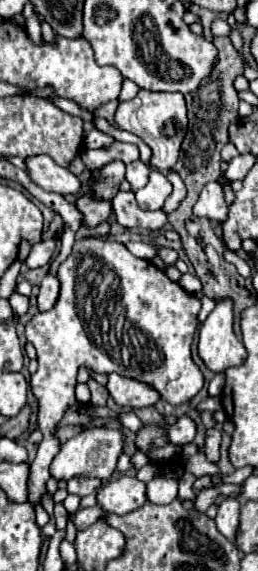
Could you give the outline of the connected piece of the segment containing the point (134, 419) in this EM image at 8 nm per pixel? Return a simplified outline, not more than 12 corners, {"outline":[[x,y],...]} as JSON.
{"outline":[[133,411],[121,413],[119,423],[131,431],[139,431],[143,427]]}

